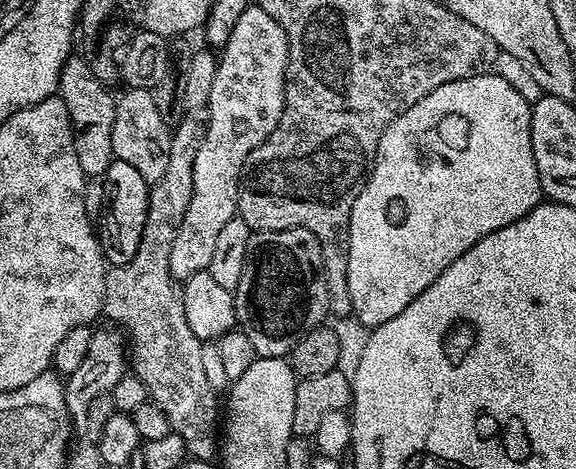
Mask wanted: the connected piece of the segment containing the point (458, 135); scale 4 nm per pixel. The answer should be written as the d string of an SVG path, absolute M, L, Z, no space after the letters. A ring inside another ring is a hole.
M488 73L474 75L461 81L449 81L449 85L441 85L441 89L433 89L429 97L421 97L417 105L405 109L405 113L398 115L387 126L385 133L381 133L381 141L377 145L375 154L375 164L371 167L367 183L361 189L357 201L353 201L351 222L347 224L349 229L349 273L347 274L349 293L345 299L346 302L351 302L351 307L355 310L361 326L374 329L385 321L389 321L389 317L397 317L397 313L401 313L401 309L405 309L405 305L409 305L413 297L429 289L429 285L433 285L433 281L437 281L437 277L441 277L441 273L445 273L445 269L449 269L449 265L453 265L453 261L457 261L457 257L461 257L465 249L473 249L473 245L477 245L481 237L497 229L505 229L505 225L513 225L513 221L525 217L529 209L533 209L541 202L543 190L537 177L537 161L533 161L533 141L529 133L530 120L531 104L525 101L525 97L521 97L521 93L517 93L517 89L509 85L509 81L501 81L501 77Z

